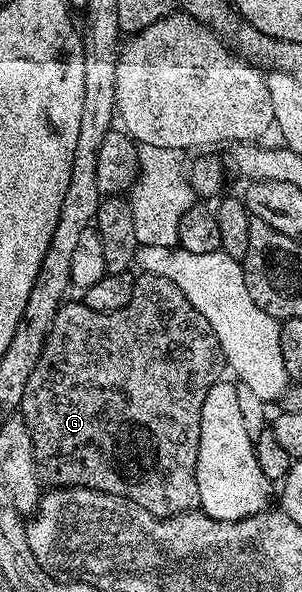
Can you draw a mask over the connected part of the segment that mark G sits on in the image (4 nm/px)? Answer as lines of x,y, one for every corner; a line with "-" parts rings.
140,274
135,281
132,300
137,301
139,319
141,319
141,323
137,327
137,335
135,335
135,361
129,359
133,355
131,343
129,343
129,347
127,347
127,343
123,343
125,335
123,333
117,335
117,331
113,329
113,319
107,319
107,313
97,313
81,301
64,302
53,321
53,329
45,341
41,361
37,361
28,383
25,384
25,393
19,400
18,410
33,437
35,466
44,484
51,483
47,485
52,488
88,487
94,491
104,491
106,495
125,497
145,509
149,509
149,513
160,517
177,515
181,511
192,510
199,501
195,470
197,469
197,449
201,441
201,405
205,405
205,397
209,394
209,389
213,389
213,385
220,382
222,375
219,374
225,371
223,350
217,349
219,343
217,333
213,333
209,321
205,321
201,325
201,313
193,313
193,309
189,309
189,301
185,297
185,293
181,293
181,289
177,289
177,285
173,285
173,281
169,281
166,277

